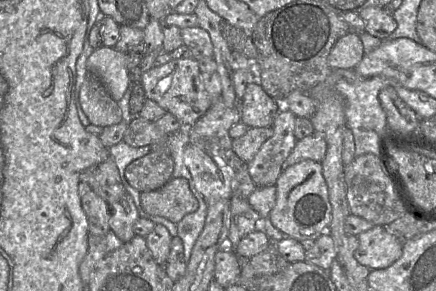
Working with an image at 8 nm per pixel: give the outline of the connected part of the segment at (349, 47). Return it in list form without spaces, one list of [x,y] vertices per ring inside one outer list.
[[[358,32],[341,37],[331,49],[328,62],[335,69],[354,69],[365,55],[364,46]]]

